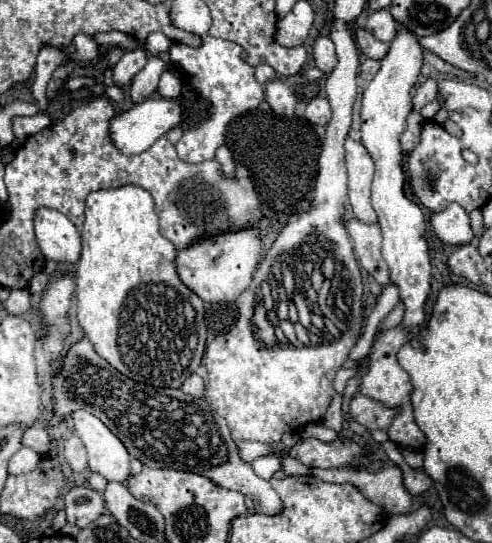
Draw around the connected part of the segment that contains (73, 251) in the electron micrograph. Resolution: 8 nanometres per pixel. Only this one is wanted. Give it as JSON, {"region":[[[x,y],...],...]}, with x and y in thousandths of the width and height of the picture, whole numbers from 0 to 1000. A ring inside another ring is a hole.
{"region":[[[75,385],[71,433],[87,470],[104,481],[148,488],[165,473],[165,433],[148,407],[112,385]]]}

